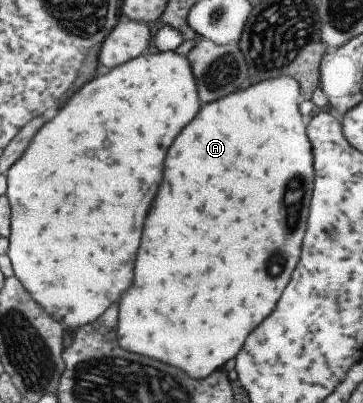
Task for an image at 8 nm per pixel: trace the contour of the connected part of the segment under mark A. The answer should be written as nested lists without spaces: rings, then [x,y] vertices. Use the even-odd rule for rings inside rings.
[[[292,76],[270,78],[255,86],[251,85],[249,90],[239,90],[221,100],[214,100],[204,105],[197,115],[197,122],[193,122],[193,126],[189,126],[189,130],[185,130],[185,134],[177,138],[173,150],[169,150],[169,162],[165,162],[165,186],[161,186],[161,194],[157,194],[157,202],[153,202],[149,222],[145,222],[145,238],[141,242],[141,254],[137,256],[135,288],[123,294],[119,301],[120,318],[116,332],[125,350],[137,354],[141,352],[145,356],[177,366],[195,379],[205,379],[218,369],[222,369],[227,360],[235,359],[244,349],[248,337],[277,309],[284,291],[292,281],[293,272],[299,266],[302,256],[301,246],[303,238],[306,238],[305,232],[316,183],[312,139],[308,136],[309,122],[299,110],[299,104],[303,99],[302,84],[296,78]]]

